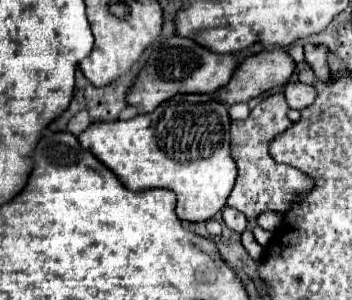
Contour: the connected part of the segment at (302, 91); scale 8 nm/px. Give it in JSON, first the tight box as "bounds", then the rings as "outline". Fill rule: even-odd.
{"bounds":[283,82,315,110],"outline":[[[289,82],[285,86],[283,94],[285,94],[289,108],[297,108],[297,110],[307,108],[315,100],[315,88],[311,88],[309,84],[303,84],[303,82]]]}

